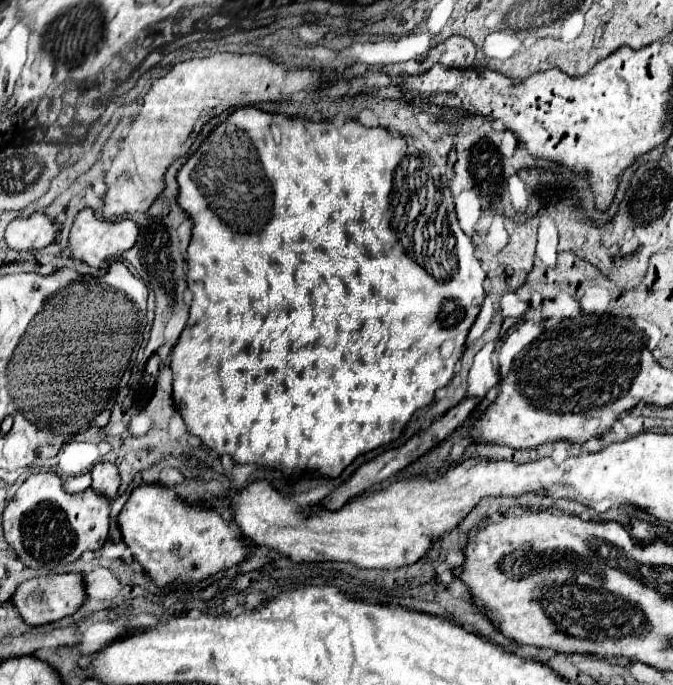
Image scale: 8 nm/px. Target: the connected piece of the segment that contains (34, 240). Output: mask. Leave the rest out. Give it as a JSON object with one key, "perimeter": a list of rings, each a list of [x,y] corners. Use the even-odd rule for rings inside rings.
{"perimeter":[[[34,212],[28,218],[16,218],[6,226],[6,244],[12,250],[40,250],[54,242],[60,226],[44,212]]]}

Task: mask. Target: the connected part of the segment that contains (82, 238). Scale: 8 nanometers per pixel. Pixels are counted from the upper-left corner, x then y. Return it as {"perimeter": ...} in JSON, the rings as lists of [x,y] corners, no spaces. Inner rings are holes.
{"perimeter":[[[86,208],[82,210],[76,220],[74,220],[74,226],[70,230],[70,242],[68,242],[68,248],[72,252],[74,258],[94,266],[94,268],[100,268],[110,256],[120,256],[124,254],[126,250],[130,250],[136,240],[138,240],[138,232],[140,232],[140,226],[134,222],[134,220],[106,220],[106,218],[98,218],[94,210]]]}

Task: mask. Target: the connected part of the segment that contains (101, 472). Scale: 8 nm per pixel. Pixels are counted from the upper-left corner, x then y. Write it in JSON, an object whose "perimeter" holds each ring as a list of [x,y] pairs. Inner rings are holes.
{"perimeter":[[[110,462],[96,464],[90,474],[92,474],[92,488],[98,488],[98,492],[102,492],[110,498],[116,498],[116,492],[120,486],[120,474],[114,464],[110,464]]]}

